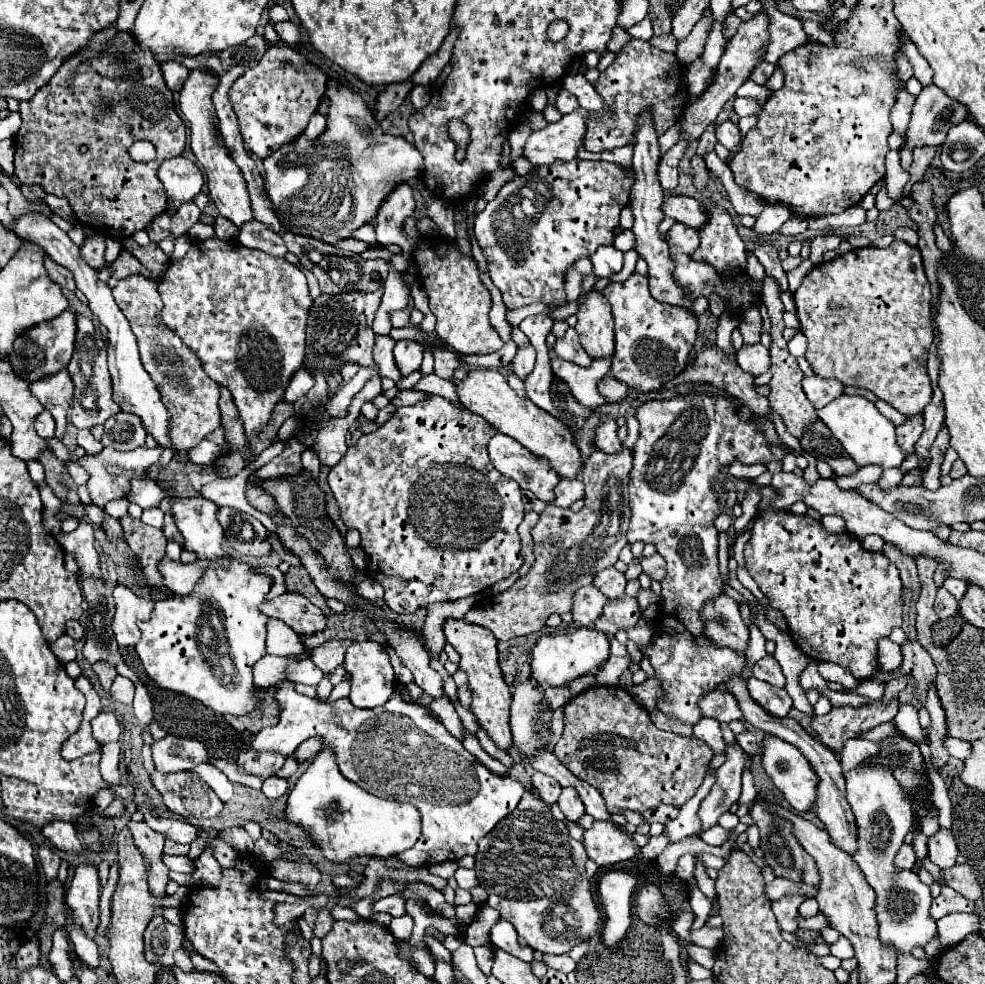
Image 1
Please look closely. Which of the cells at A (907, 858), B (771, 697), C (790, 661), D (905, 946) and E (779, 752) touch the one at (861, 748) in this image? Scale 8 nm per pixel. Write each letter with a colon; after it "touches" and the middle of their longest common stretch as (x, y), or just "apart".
A: apart
B: apart
C: apart
D: touches (852, 768)
E: apart

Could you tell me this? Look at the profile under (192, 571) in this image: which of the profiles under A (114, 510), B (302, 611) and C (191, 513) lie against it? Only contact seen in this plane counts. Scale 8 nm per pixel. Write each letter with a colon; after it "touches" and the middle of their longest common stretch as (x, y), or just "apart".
A: apart
B: apart
C: touches (205, 559)

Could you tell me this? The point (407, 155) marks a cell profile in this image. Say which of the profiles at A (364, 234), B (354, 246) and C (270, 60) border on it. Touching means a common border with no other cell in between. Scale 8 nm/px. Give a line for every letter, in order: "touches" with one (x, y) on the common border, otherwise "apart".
A: touches (357, 228)
B: touches (341, 239)
C: touches (283, 146)

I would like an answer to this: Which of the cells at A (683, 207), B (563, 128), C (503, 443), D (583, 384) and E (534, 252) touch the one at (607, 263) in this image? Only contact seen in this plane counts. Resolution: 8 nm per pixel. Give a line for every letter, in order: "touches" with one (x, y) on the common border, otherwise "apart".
A: apart
B: apart
C: apart
D: apart
E: touches (598, 248)

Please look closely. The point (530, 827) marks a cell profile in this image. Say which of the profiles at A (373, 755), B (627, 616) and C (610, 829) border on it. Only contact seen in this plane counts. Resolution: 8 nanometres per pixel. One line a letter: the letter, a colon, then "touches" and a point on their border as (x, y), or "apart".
A: touches (499, 822)
B: apart
C: touches (585, 849)

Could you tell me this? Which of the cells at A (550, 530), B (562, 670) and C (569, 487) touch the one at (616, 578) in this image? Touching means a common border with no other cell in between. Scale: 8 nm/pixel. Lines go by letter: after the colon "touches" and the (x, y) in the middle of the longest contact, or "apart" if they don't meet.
A: touches (599, 572)
B: apart
C: apart

